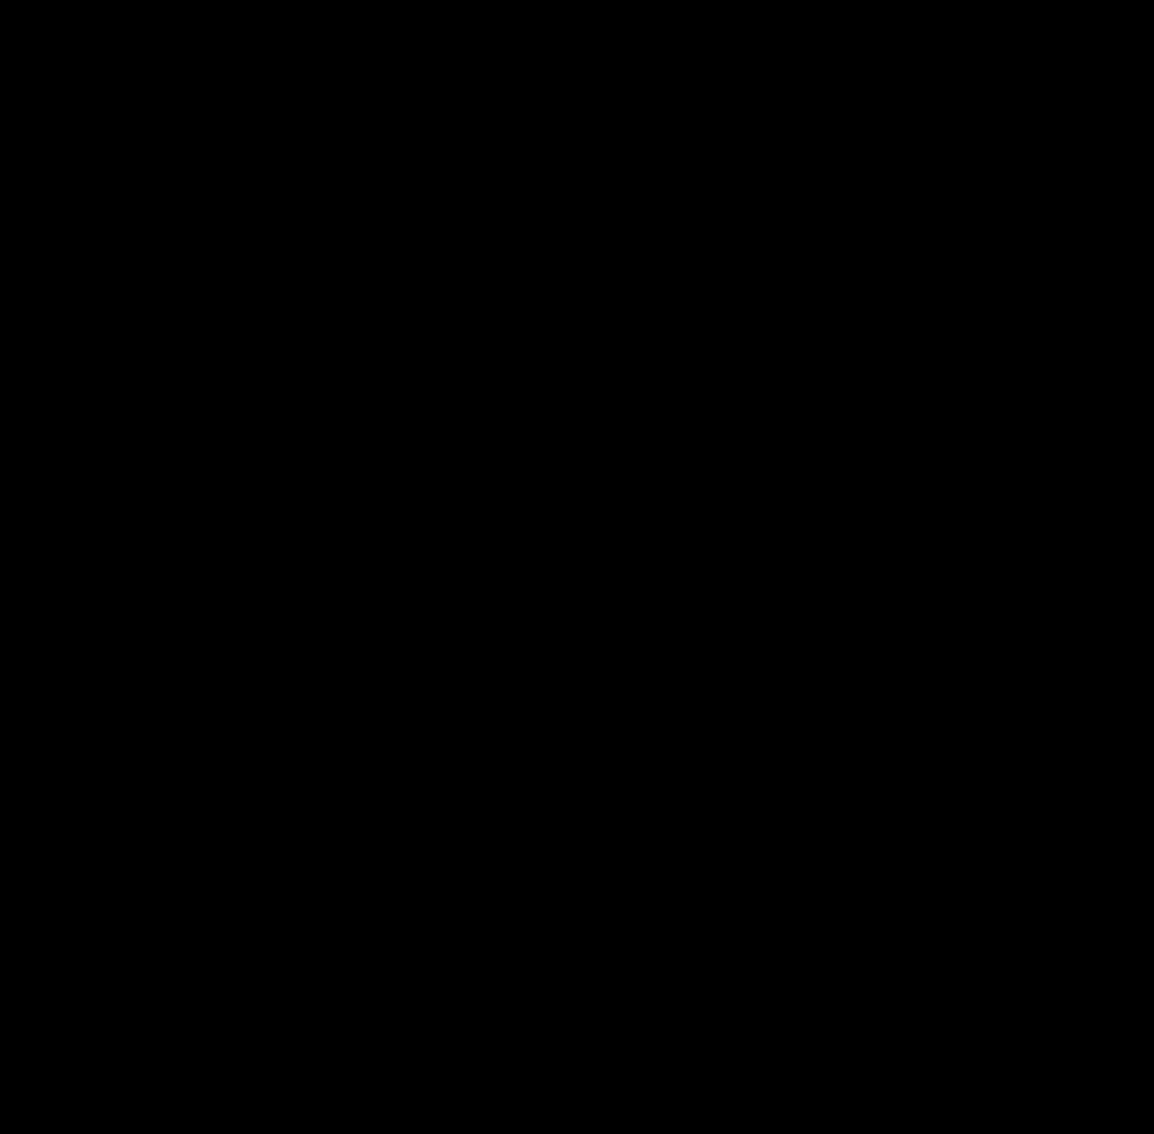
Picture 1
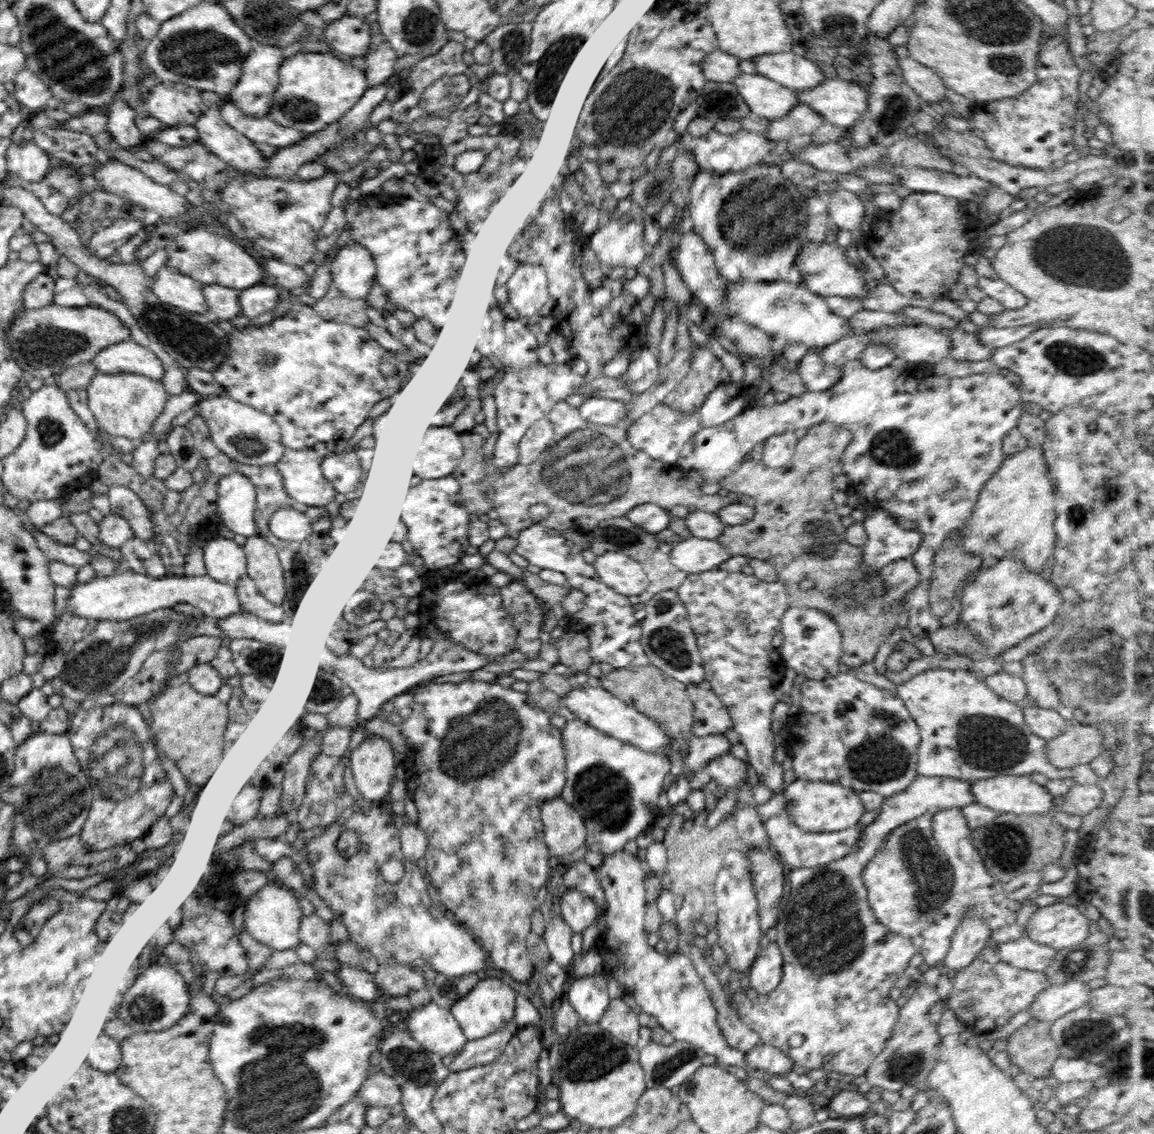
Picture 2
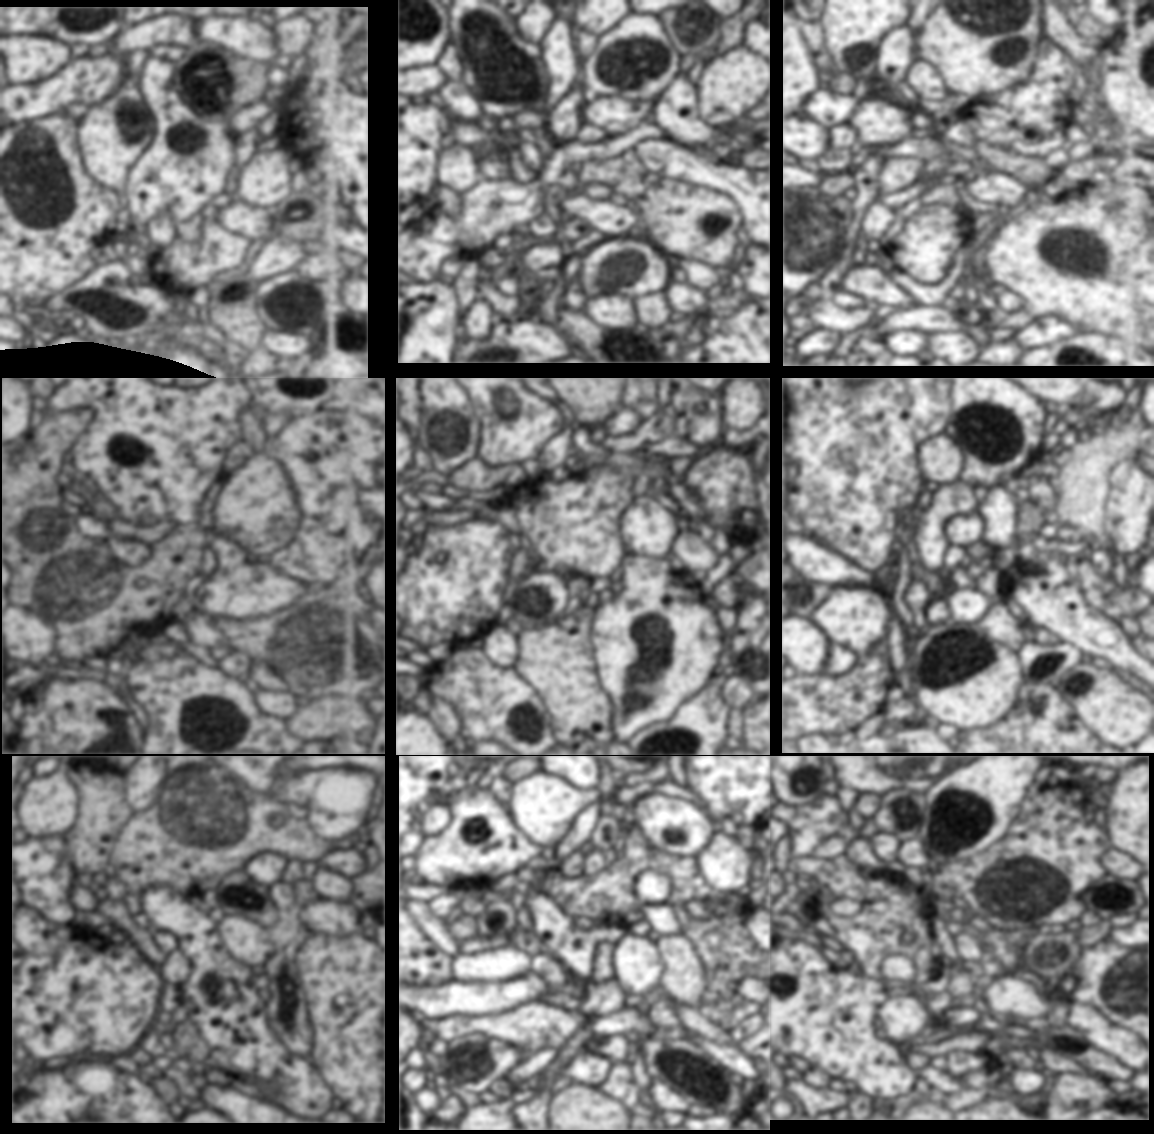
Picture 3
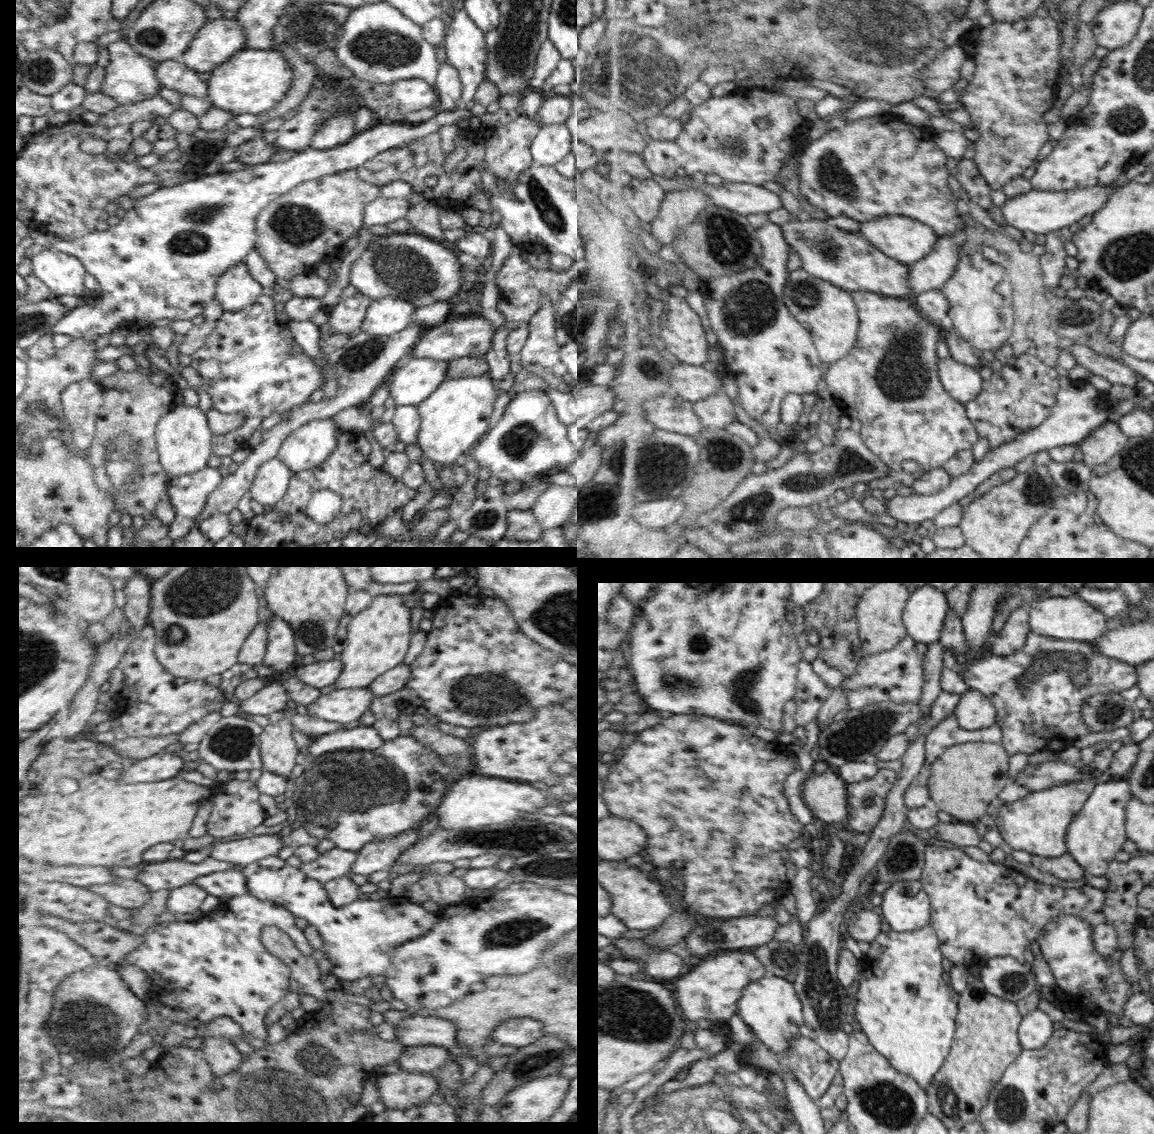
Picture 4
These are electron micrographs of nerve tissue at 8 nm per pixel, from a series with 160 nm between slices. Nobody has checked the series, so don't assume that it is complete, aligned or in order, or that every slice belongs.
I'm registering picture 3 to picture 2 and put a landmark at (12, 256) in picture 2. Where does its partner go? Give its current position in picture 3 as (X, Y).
(441, 272)

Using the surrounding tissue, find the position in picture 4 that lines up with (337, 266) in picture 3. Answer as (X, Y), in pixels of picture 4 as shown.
(627, 429)

